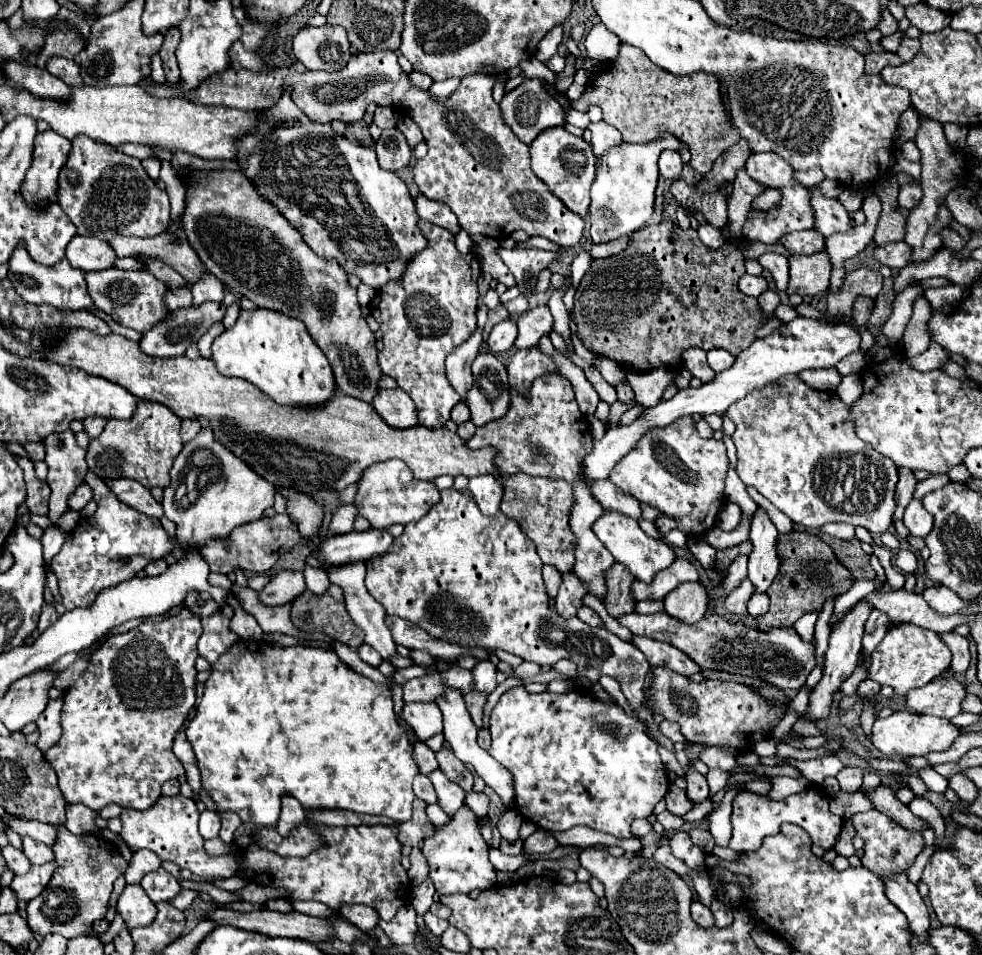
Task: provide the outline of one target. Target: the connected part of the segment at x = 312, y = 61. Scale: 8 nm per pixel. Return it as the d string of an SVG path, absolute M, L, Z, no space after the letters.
M328 23L322 27L300 29L294 35L292 51L306 69L338 71L350 59L350 43L344 27Z

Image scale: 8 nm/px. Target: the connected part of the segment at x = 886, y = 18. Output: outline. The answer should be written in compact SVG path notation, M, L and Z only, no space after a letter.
M882 7L882 17L880 17L880 23L878 23L878 29L882 31L883 36L888 36L894 31L898 31L898 21L892 17L888 7Z

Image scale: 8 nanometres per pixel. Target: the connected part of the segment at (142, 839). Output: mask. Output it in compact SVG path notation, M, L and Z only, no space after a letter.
M174 795L174 797L158 797L156 805L152 805L146 811L134 811L134 809L124 809L122 811L122 833L120 837L128 843L132 851L138 849L150 849L154 851L162 861L172 861L180 865L182 869L192 871L194 875L200 875L204 879L212 877L232 877L238 867L238 857L234 853L222 855L222 857L212 857L204 849L204 839L198 833L198 809L196 803L184 795Z

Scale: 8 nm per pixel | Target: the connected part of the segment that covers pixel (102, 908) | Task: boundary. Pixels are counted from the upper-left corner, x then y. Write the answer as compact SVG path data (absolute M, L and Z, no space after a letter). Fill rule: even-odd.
M56 825L56 841L52 851L56 853L54 861L58 869L54 871L54 877L44 893L28 903L28 925L42 937L46 933L60 933L66 939L86 935L94 921L104 919L112 895L112 883L124 875L128 863L106 839L98 835L74 835L64 825ZM90 859L96 861L96 867L88 865Z

